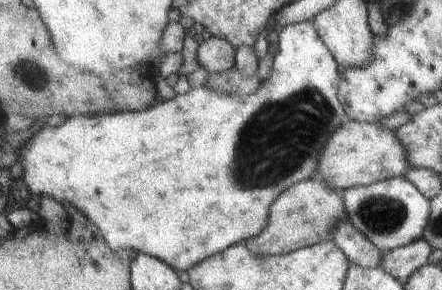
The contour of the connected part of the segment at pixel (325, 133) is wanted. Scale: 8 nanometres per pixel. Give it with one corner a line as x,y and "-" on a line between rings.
313,21
294,23
282,28
279,33
278,47
271,76
263,81
257,92
252,95
220,92
207,84
201,88
191,87
185,94
174,95
168,100
159,101
144,111
77,116
66,119
56,127
43,127
43,129
39,125
40,130
37,131
37,135
31,137
17,152
18,161
25,170
24,183
32,198
37,199
47,195
59,204
67,203
75,207
99,227
113,251
136,250
140,254
160,258
161,261
167,262
169,266
179,271
188,272
212,256
225,252
242,242
259,238
265,229
268,229
273,203
296,184
317,177
318,162
329,139
333,138
337,129
349,120
338,93
343,68
337,64
328,46
317,34

